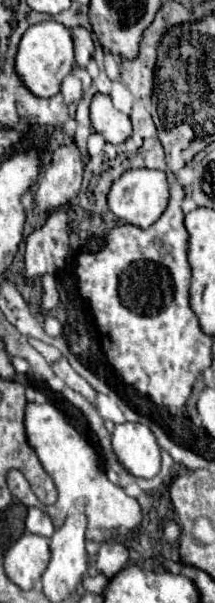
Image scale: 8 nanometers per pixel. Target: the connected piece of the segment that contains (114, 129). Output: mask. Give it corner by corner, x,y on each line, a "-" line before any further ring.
94,95
90,105
90,121
94,131
102,135
108,143
120,145
132,135
130,117
118,111
108,95

